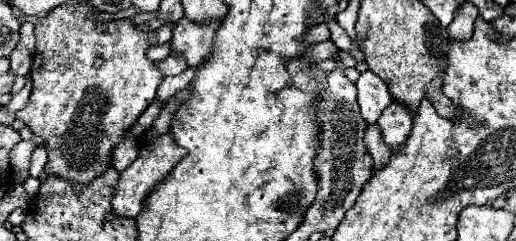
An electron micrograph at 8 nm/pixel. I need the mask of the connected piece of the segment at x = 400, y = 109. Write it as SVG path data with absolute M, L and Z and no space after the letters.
M392 102L378 118L378 126L382 130L382 136L386 138L386 144L396 150L406 142L412 130L412 112L406 104Z

